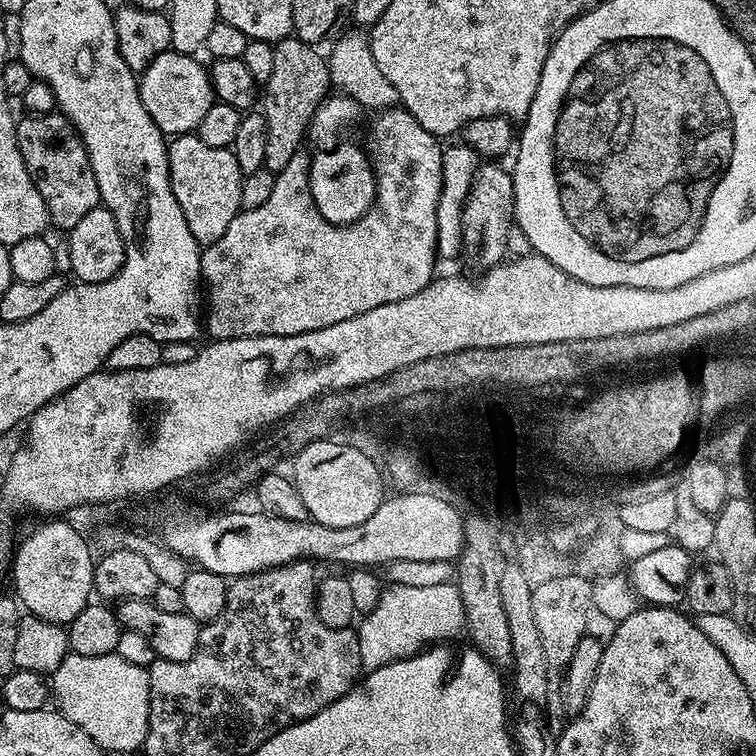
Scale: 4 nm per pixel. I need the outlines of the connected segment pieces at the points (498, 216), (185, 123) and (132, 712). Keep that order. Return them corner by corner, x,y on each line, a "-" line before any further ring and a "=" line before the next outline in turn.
498,162
481,163
475,174
475,180
471,186
471,192
464,202
463,208
463,246
461,255
475,271
485,272
496,264
501,263
507,255
508,247
506,239
509,230
514,226
515,204
513,202
513,180
511,171
505,170
=
173,50
158,54
139,73
140,97
142,106
146,106
146,114
154,118
154,126
163,132
165,137
175,138
195,133
202,122
206,110
214,103
212,78
207,67
199,64
195,55
178,53
=
70,654
50,676
50,696
55,707
72,724
82,726
105,753
130,750
139,753
148,733
148,669
110,654
83,656

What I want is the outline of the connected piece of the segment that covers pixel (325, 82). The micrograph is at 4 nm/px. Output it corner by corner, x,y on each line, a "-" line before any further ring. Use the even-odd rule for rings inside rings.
295,38
275,41
274,70
270,73
268,81
262,86
262,104
264,100
262,111
266,118
266,158
264,159
264,167
270,169
271,172
281,172
290,163
290,158
294,158
294,154
302,151
303,144
300,143
305,143
314,114
321,102
330,95
332,79
328,73
328,61
323,55
319,56
316,51
317,49
313,45

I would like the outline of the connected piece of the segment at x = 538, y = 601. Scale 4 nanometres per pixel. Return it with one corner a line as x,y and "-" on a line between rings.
565,574
550,578
548,582
533,587
534,619
546,650
549,669
567,669
578,642
589,631
588,611
593,611
593,581
584,575

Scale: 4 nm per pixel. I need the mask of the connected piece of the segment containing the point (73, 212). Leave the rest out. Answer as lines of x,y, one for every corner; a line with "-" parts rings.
59,111
32,114
27,118
29,120
21,119
16,126
22,162
26,162
26,170
30,170
30,178
34,178
34,186
38,186
38,194
42,194
46,202
49,221
63,230
71,230
90,210
101,207
98,182
88,152
72,121

